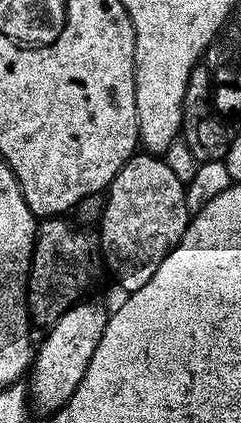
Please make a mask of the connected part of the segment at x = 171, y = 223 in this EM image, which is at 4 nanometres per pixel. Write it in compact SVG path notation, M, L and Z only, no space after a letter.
M138 151L115 175L103 197L99 214L99 249L113 277L126 294L139 291L159 271L159 263L181 242L191 220L187 187L178 181L164 159Z

